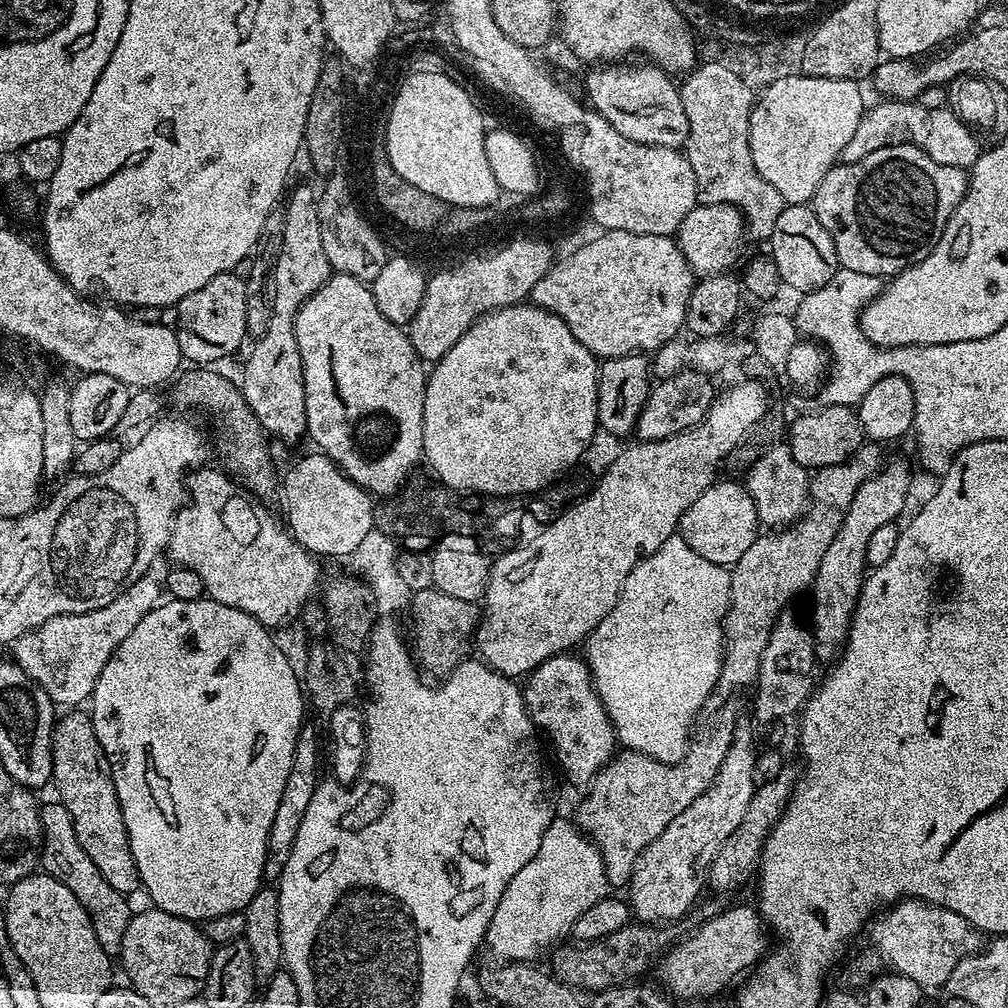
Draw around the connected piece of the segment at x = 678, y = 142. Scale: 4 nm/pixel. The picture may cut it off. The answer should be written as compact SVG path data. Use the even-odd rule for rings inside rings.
M596 66L589 71L592 73L584 84L588 91L587 103L599 116L606 118L622 138L630 138L630 142L683 149L688 142L690 122L686 122L677 83L660 70L619 72L616 68L619 67Z

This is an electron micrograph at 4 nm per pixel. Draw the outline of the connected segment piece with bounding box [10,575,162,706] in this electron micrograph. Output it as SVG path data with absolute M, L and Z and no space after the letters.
M151 575L143 576L138 582L134 582L126 590L122 590L122 594L118 594L118 598L114 598L114 602L110 602L98 610L50 618L45 624L35 628L33 632L22 634L11 642L11 659L19 668L26 670L26 674L34 683L42 686L42 690L46 690L53 705L83 705L80 703L83 700L85 703L91 697L94 686L98 682L98 674L102 674L102 666L106 666L106 662L110 662L114 650L118 650L118 646L122 646L122 642L126 642L126 638L130 638L130 630L134 630L134 626L138 626L138 622L142 622L142 618L146 618L146 614L150 614L152 609L161 603L161 581L159 584L158 581L152 579Z

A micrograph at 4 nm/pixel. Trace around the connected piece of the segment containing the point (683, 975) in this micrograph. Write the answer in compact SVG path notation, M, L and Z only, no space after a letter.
M724 908L700 922L685 940L667 949L664 972L668 975L667 991L677 1001L688 1001L704 996L716 996L739 972L755 965L765 953L764 932L757 909Z

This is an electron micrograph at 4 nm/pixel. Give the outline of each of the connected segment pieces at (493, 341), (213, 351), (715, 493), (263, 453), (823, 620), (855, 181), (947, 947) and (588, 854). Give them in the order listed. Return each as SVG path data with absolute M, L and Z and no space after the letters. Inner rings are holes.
M531 302L512 304L509 308L498 308L486 316L474 321L470 330L450 346L450 350L440 360L431 365L424 386L424 451L423 459L428 460L431 475L447 488L455 488L457 492L479 494L485 498L500 498L496 496L520 496L536 494L547 486L551 480L556 480L567 468L572 468L584 456L592 435L598 432L596 411L598 410L598 360L592 355L574 334L570 334L570 326L562 322L552 312L538 308Z
M233 271L223 272L180 300L175 309L174 331L185 361L193 360L196 366L212 366L215 360L224 360L239 350L248 332L248 287Z
M722 480L713 483L700 495L698 502L686 510L680 520L678 534L690 546L690 550L694 550L694 554L702 554L706 562L731 566L742 558L742 554L746 554L746 550L750 550L758 535L758 521L756 504L747 487L743 483L731 484L728 480Z
M216 370L185 371L175 377L172 388L172 400L180 408L201 408L204 412L212 412L212 424L228 451L228 461L222 464L223 471L233 477L245 492L251 494L261 505L277 503L278 472L276 464L268 453L269 441L263 426L244 401L244 393L232 380L227 380ZM176 384L176 385L175 385ZM265 440L265 441L264 441ZM264 503L264 504L263 504Z
M892 460L887 464L888 461L875 475L858 486L852 501L848 503L848 511L838 526L838 534L834 534L834 542L826 546L826 554L822 554L818 574L812 580L810 631L821 657L835 657L843 649L852 625L852 612L856 609L856 600L860 596L860 587L864 585L870 538L882 526L893 523L908 500L912 476L908 473L907 466L900 460Z
M895 144L858 162L837 162L822 178L810 207L830 230L840 268L891 278L922 262L938 246L946 222L968 192L969 173L934 162L913 144Z
M909 898L891 905L884 914L880 921L875 921L874 944L895 971L906 978L914 978L921 989L947 985L950 974L954 974L954 966L977 951L977 929L969 920L962 918L962 914L941 908L939 904Z
M554 818L551 825L543 832L542 843L539 846L538 854L534 856L526 864L518 870L517 874L514 874L514 878L506 886L506 890L503 891L502 898L499 899L498 906L495 907L494 917L491 919L490 926L487 928L487 934L485 936L485 947L489 952L498 960L502 960L504 964L509 963L523 963L531 961L540 949L546 947L548 944L557 940L558 936L565 933L567 935L573 925L576 924L578 917L581 916L590 906L598 903L598 901L605 899L608 892L607 888L610 888L610 881L607 872L604 869L604 860L599 849L596 847L593 841L590 841L576 826L568 819L560 820L560 818Z

